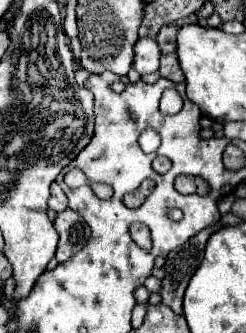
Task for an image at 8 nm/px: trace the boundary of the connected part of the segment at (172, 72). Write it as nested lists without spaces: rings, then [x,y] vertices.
[[[177,54],[161,56],[161,68],[159,68],[159,74],[161,74],[163,78],[175,80],[175,82],[185,82],[185,76],[183,76],[183,70],[181,70],[181,66],[179,66]]]

